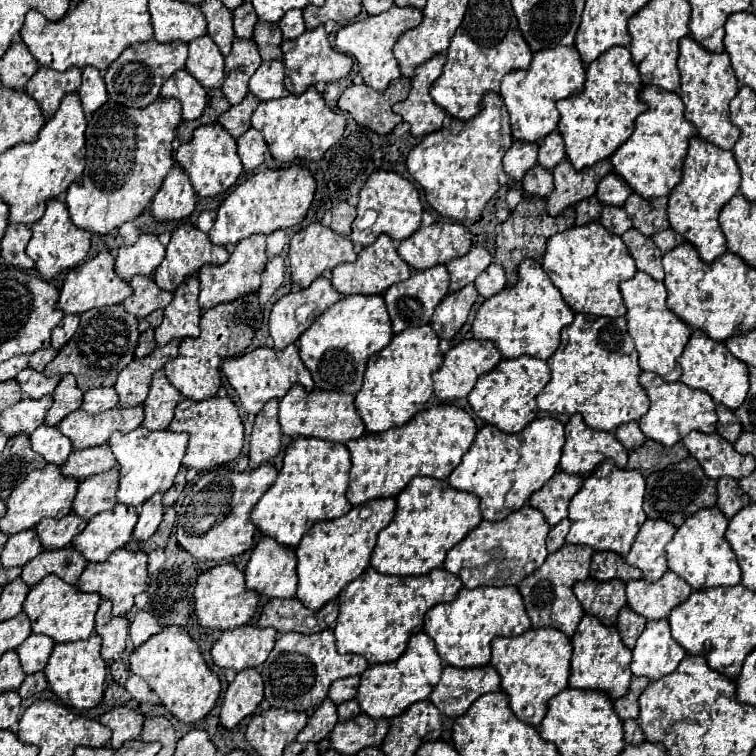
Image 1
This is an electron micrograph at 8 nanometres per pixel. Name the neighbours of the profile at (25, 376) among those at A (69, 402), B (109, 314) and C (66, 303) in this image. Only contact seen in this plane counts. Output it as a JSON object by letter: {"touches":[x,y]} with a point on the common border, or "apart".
{"A":{"touches":[56,385]},"B":{"touches":[52,375]},"C":"apart"}

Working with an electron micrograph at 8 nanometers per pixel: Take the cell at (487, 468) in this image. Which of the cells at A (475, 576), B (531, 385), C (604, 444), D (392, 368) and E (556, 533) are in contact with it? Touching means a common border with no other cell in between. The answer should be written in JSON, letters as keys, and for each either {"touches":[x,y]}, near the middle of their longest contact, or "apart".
{"A":{"touches":[505,516]},"B":{"touches":[506,431]},"C":{"touches":[563,445]},"D":"apart","E":"apart"}

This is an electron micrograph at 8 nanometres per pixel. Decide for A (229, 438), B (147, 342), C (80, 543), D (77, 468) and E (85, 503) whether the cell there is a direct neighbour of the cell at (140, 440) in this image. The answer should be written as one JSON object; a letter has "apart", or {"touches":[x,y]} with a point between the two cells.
{"A":{"touches":[187,441]},"B":"apart","C":{"touches":[127,504]},"D":{"touches":[112,452]},"E":{"touches":[118,482]}}

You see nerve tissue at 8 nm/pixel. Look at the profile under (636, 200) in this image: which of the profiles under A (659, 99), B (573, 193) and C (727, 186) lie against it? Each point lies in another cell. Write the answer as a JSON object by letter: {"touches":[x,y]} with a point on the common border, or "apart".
{"A":{"touches":[646,197]},"B":"apart","C":{"touches":[666,212]}}

